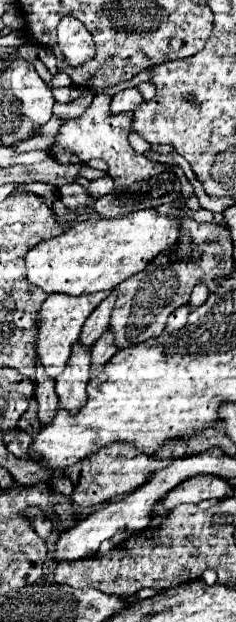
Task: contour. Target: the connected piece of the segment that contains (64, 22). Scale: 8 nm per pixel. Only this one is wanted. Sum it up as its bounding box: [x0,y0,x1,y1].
[57,18,95,66]

